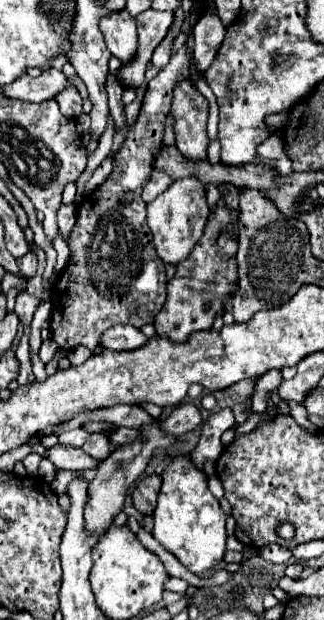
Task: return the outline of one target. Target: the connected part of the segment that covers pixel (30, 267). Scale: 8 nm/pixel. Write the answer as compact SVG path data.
M30 251L30 255L24 255L22 259L18 259L16 261L18 263L18 269L20 269L20 273L26 277L26 279L32 279L34 275L36 275L36 255Z

